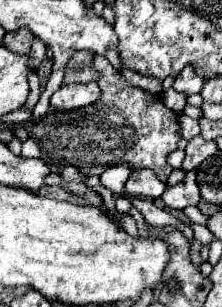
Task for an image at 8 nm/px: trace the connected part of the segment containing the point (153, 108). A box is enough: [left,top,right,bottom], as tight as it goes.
[32,56,182,182]

